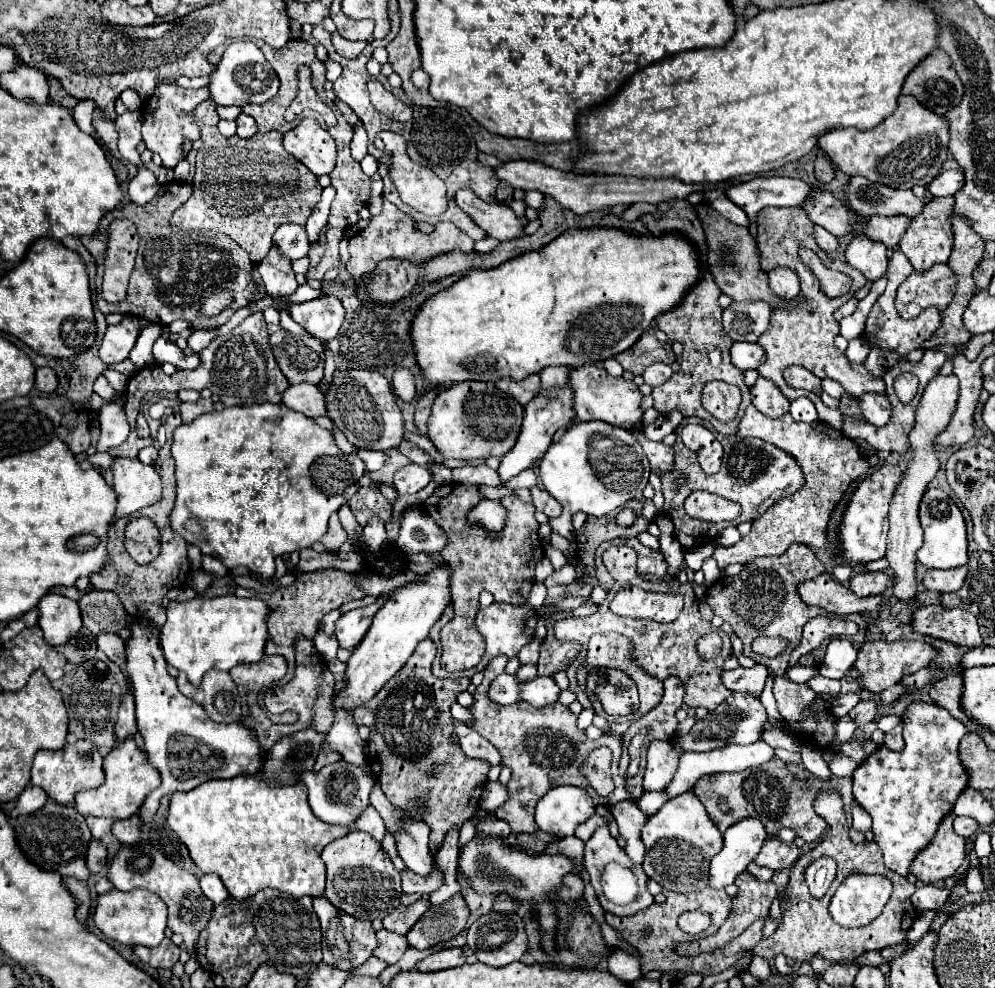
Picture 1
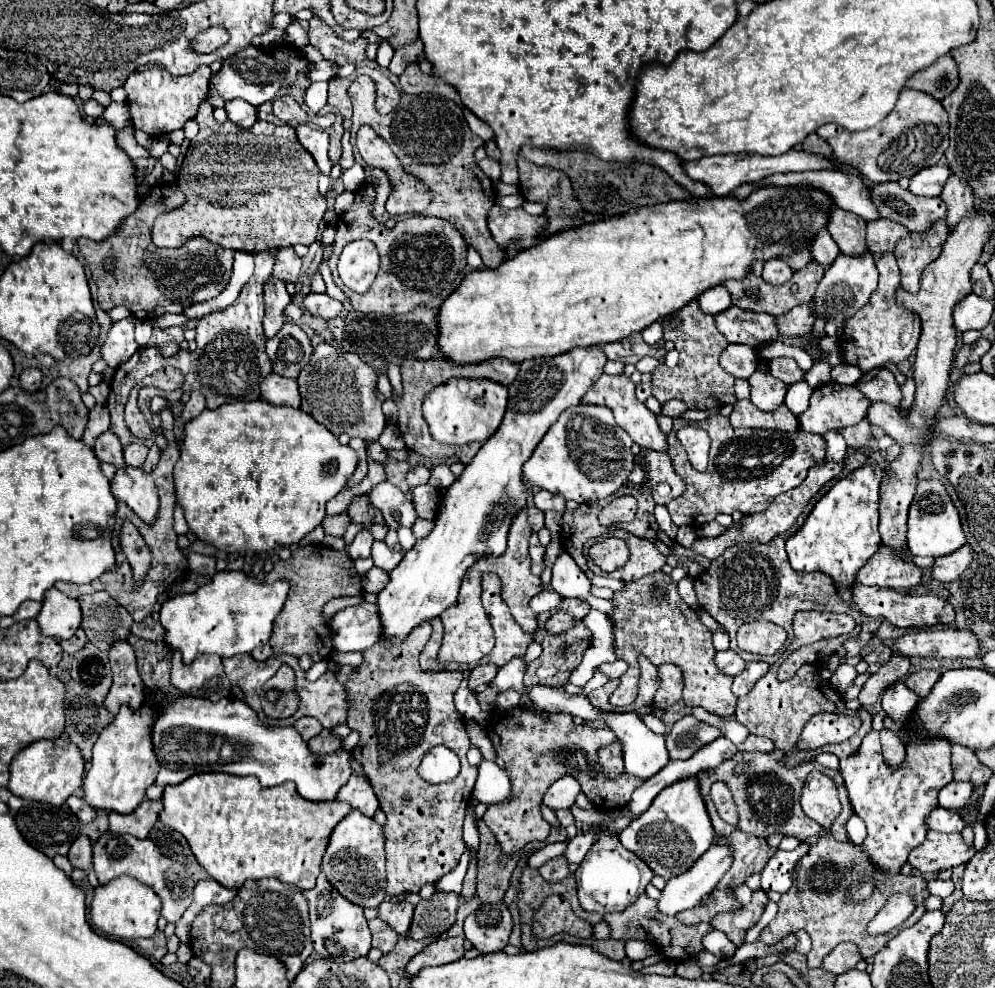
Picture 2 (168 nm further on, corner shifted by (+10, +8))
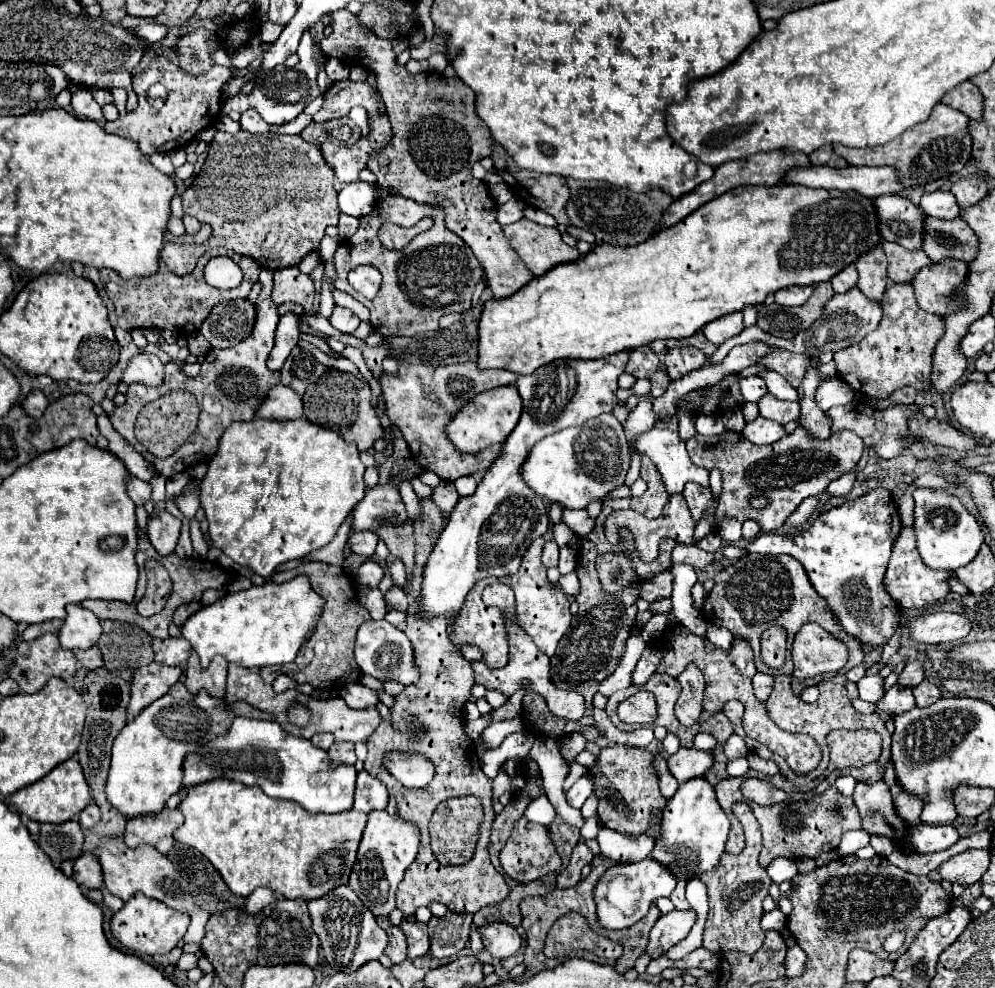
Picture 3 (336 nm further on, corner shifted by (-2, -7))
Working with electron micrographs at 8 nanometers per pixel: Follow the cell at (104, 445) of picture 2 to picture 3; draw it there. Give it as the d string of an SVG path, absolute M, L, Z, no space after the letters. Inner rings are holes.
M136 477L128 479L128 497L136 503L136 505L146 505L146 501L152 497L152 487L146 481L140 481Z

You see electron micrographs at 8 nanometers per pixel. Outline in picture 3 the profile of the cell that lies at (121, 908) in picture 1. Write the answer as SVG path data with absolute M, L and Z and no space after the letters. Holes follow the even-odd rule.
M136 893L134 897L130 897L130 901L124 903L120 911L114 913L110 921L110 931L124 945L126 951L156 955L156 953L172 951L178 945L178 941L184 937L188 925L190 925L190 917L184 911L174 911L172 907L166 907L162 901L154 901L142 893Z

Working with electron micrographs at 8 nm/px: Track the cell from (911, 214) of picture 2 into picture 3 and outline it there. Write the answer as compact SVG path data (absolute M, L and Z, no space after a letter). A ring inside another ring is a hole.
M928 217L926 235L924 235L924 253L934 261L942 263L944 259L960 259L964 263L974 261L978 251L978 235L972 227L956 217L952 221L942 221Z

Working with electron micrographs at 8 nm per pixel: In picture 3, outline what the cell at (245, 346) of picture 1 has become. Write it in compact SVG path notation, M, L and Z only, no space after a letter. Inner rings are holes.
M262 269L260 271L260 283L262 283L262 293L256 299L256 325L252 335L228 349L210 349L206 353L206 359L202 363L202 371L198 377L186 377L182 373L182 367L174 361L166 363L166 383L162 387L146 387L142 383L134 383L128 387L128 401L124 407L116 407L110 413L110 421L114 425L114 429L138 451L142 453L150 465L154 467L154 471L162 477L172 477L180 471L186 471L190 465L198 463L198 461L208 461L214 457L214 453L218 451L218 441L220 435L226 431L226 427L234 421L252 421L254 413L258 409L258 405L262 403L262 399L266 397L268 389L280 383L280 373L278 371L270 371L266 367L266 359L270 349L274 347L274 331L278 325L278 311L276 305L270 299L272 293L272 271L270 269ZM170 391L188 391L196 397L198 407L200 407L200 423L198 429L188 437L188 441L182 445L182 449L178 449L174 455L166 457L166 459L158 459L146 453L146 449L136 441L134 437L134 423L136 423L136 415L142 411L142 407L162 395L168 395Z

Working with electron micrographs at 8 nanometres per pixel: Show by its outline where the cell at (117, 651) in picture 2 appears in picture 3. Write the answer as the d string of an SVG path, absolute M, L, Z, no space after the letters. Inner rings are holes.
M150 663L134 673L132 699L128 705L128 715L136 717L152 701L166 695L166 691L180 679L180 667L168 667L160 663Z

